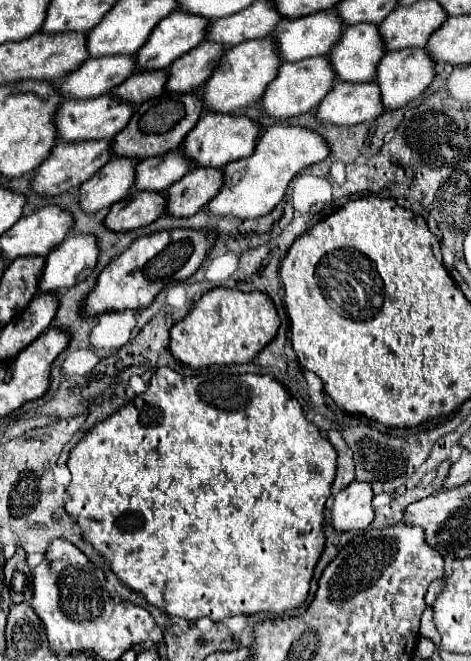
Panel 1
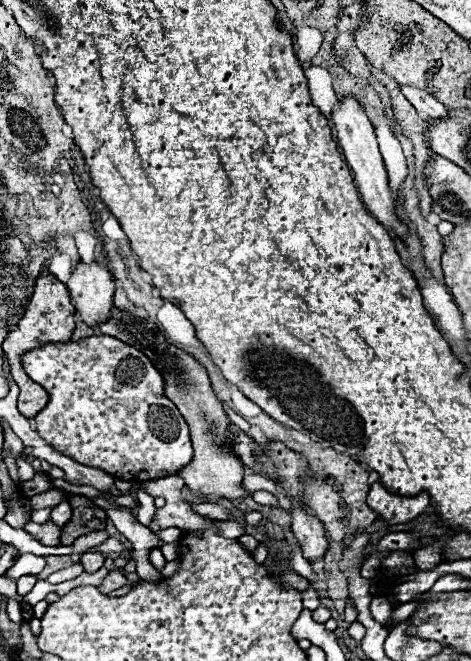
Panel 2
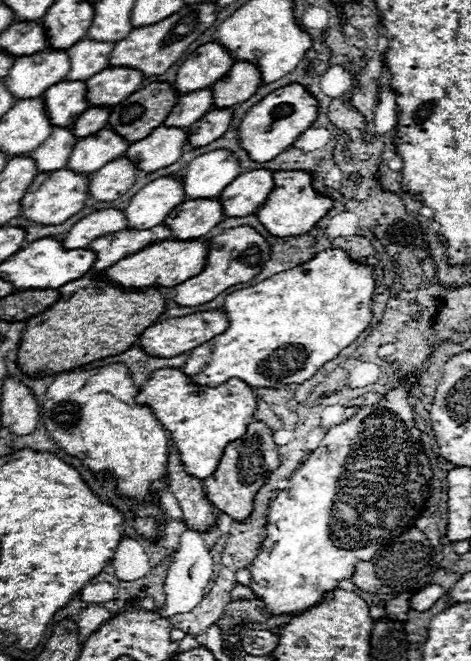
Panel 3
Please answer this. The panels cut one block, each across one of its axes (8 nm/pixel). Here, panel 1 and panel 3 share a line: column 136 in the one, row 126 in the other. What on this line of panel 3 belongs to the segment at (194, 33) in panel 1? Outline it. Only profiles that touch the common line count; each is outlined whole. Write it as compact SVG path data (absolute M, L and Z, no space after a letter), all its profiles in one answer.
M58 82L50 92L46 92L44 106L46 114L50 116L52 126L68 128L72 126L82 112L86 112L86 84L66 84Z

